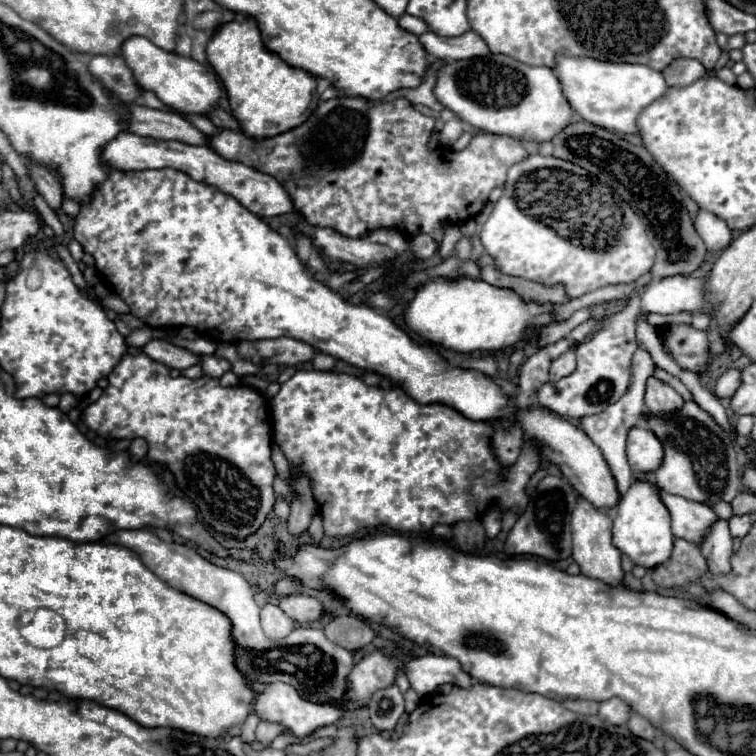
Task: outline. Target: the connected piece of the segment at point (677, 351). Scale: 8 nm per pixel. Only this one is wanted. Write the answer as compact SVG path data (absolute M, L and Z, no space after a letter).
M667 324L659 328L659 338L667 342L671 358L695 374L707 366L707 334L689 324Z

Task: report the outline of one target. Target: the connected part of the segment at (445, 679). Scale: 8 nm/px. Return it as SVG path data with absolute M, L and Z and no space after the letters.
M427 654L421 658L413 658L405 670L411 688L419 696L433 694L441 684L453 684L459 688L471 688L473 678L467 674L455 658Z

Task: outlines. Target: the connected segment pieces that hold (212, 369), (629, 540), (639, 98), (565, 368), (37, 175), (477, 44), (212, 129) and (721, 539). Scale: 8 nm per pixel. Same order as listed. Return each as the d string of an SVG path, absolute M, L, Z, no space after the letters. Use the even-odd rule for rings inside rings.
M199 356L199 366L207 376L213 376L213 378L221 378L227 370L231 370L231 364L217 356Z
M635 480L631 488L621 496L613 512L613 538L615 546L619 546L623 554L627 554L635 564L641 564L645 568L655 568L671 556L675 540L671 534L671 514L653 482Z
M557 58L555 74L563 82L563 92L571 102L573 110L585 120L595 126L601 126L611 132L621 134L639 134L637 116L643 108L651 102L665 96L669 90L661 72L651 70L643 64L617 64L617 62L603 62L595 58Z
M569 350L565 352L561 358L557 358L553 364L551 364L551 382L557 382L569 374L575 372L575 350Z
M29 164L29 176L35 182L37 192L45 198L45 202L53 208L53 212L61 212L61 204L63 204L63 190L59 186L59 180L55 178L55 174L43 166L37 164Z
M469 30L455 38L445 38L435 32L425 32L419 36L423 42L427 54L439 58L439 60L463 60L463 58L475 58L475 56L487 56L489 48L485 40Z
M183 114L191 124L195 124L195 126L199 126L199 130L203 130L203 134L207 134L207 136L215 136L217 132L219 132L219 126L215 126L209 118L195 118L193 114Z
M727 520L715 522L711 534L705 538L701 552L709 564L709 570L717 576L727 576L731 572L733 538L727 528Z

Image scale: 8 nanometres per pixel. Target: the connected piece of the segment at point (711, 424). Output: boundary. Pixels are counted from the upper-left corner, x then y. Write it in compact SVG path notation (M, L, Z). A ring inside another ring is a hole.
M685 402L685 408L679 414L673 414L671 420L653 416L645 424L657 434L665 448L663 466L655 472L655 482L663 492L695 502L707 500L707 504L733 500L741 486L733 440L705 410L701 410L695 402Z

